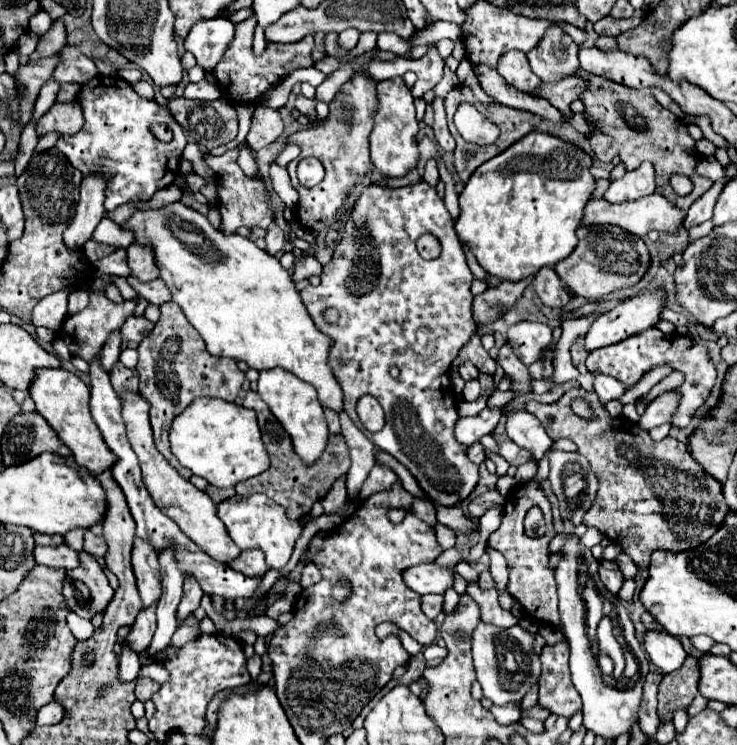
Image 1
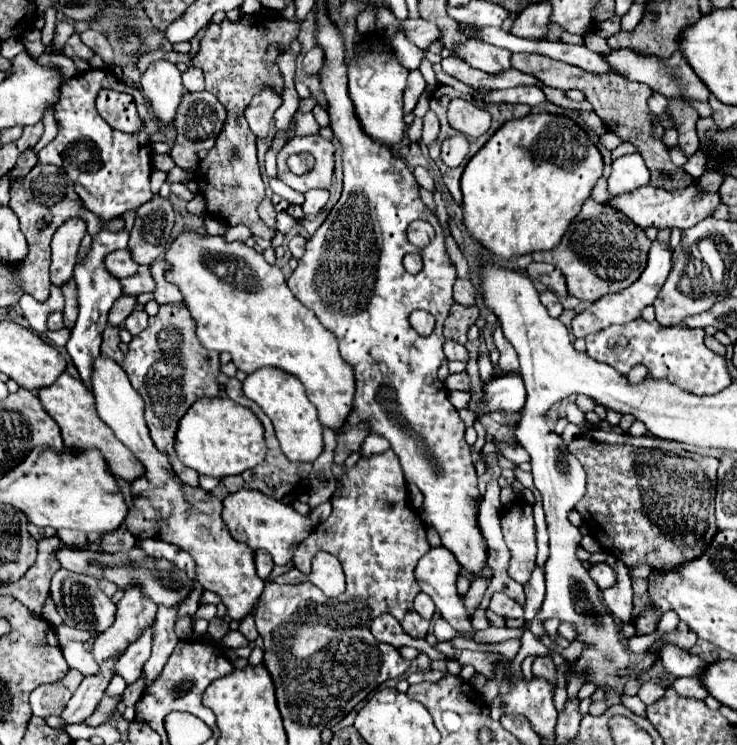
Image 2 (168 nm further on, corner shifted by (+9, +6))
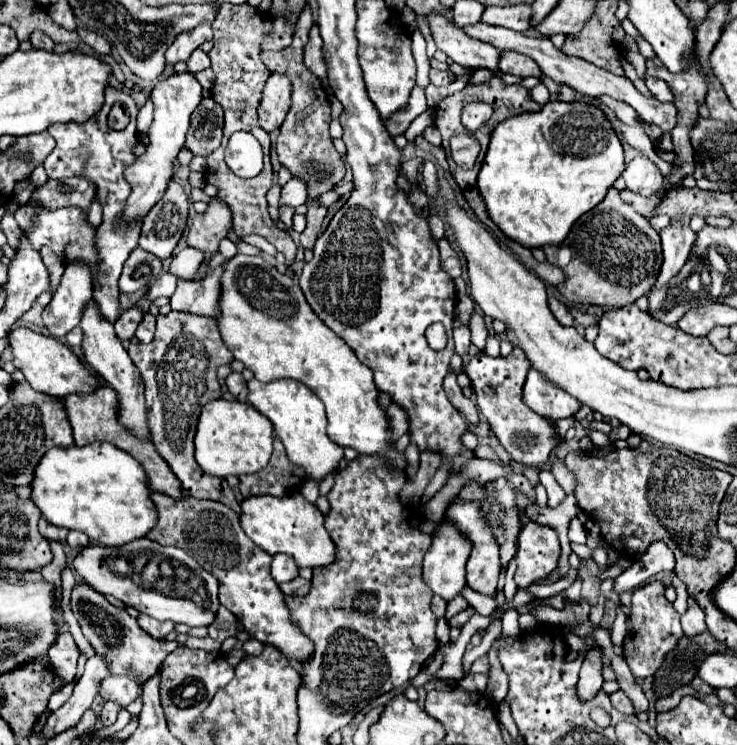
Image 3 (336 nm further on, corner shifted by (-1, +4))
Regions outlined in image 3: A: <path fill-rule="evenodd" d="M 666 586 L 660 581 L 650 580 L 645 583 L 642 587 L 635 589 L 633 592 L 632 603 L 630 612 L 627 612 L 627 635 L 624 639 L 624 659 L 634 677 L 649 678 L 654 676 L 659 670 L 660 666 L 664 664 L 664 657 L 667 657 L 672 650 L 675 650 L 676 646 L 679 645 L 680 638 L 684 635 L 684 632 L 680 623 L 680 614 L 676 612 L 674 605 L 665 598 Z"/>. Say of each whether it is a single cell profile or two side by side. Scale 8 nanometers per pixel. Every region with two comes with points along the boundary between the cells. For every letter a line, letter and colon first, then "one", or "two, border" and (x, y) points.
A: one

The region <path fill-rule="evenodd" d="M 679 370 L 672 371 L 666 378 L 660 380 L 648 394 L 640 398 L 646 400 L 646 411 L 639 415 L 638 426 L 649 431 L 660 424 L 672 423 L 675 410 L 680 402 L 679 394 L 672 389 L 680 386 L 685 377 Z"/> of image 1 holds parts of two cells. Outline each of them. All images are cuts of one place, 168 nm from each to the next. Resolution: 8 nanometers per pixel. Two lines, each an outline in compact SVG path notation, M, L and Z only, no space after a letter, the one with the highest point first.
M679 370L672 371L666 378L660 380L656 386L653 386L652 390L650 390L648 394L643 394L643 396L640 396L640 398L644 398L644 400L646 400L646 405L648 407L648 404L650 404L650 402L654 400L656 396L660 396L660 394L680 386L680 384L683 383L685 379L683 376L683 373Z
M668 390L648 404L644 414L639 415L638 426L649 431L660 424L672 423L675 410L680 402L679 394L673 390Z

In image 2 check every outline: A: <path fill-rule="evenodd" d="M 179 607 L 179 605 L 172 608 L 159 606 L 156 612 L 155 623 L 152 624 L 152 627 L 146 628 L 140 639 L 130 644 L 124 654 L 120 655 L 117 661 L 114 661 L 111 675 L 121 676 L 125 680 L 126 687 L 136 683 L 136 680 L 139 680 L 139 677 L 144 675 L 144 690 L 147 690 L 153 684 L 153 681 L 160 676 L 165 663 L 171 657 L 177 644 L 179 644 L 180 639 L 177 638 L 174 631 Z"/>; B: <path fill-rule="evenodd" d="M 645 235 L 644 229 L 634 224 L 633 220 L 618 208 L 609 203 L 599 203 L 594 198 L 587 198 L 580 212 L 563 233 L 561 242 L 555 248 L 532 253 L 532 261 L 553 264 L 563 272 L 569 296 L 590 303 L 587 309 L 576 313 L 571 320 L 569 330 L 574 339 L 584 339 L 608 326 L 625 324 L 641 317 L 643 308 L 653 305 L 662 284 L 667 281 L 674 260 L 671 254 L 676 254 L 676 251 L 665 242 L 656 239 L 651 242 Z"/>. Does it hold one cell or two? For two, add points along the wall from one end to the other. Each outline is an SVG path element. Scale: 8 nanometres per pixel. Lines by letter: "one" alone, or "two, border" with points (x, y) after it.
A: two, border (152, 627), (151, 647), (148, 657), (142, 666), (142, 674)
B: two, border (652, 242), (649, 246), (646, 265), (633, 283), (618, 292), (603, 295), (590, 303)

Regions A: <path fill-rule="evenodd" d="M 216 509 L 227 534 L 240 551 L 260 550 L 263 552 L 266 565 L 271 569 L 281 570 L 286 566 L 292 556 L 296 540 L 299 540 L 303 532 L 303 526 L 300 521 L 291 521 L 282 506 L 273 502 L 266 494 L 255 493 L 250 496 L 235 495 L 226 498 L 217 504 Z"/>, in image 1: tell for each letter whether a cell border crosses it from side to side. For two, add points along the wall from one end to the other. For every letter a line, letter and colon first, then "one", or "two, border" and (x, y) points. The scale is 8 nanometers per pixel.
A: one

